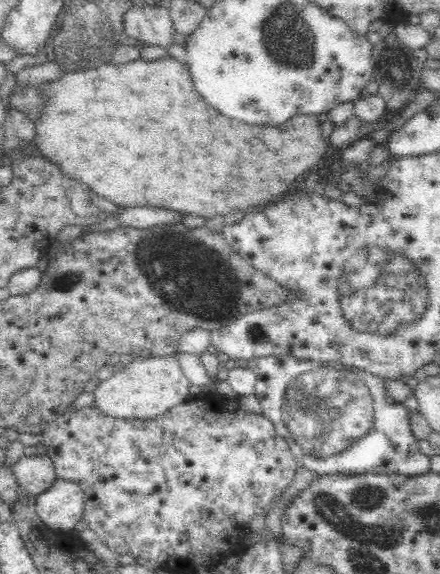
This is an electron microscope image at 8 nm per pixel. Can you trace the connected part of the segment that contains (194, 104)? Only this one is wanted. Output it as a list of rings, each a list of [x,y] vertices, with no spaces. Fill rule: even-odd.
[[[168,54],[152,61],[138,58],[121,65],[103,61],[98,68],[90,68],[90,71],[86,71],[86,68],[82,66],[77,72],[63,73],[60,80],[42,84],[40,87],[46,90],[46,95],[50,96],[50,101],[46,103],[44,113],[34,121],[36,124],[36,143],[38,143],[36,147],[40,147],[38,152],[44,153],[48,159],[52,159],[52,162],[58,163],[60,165],[58,168],[64,174],[94,191],[98,198],[102,195],[108,197],[107,200],[114,205],[114,209],[142,206],[160,207],[160,209],[178,211],[183,216],[194,215],[204,219],[212,218],[215,215],[227,218],[236,211],[241,211],[246,215],[284,197],[302,177],[306,177],[314,167],[318,167],[322,163],[330,145],[330,141],[324,139],[322,121],[316,115],[294,115],[290,121],[286,121],[284,125],[278,125],[278,127],[246,125],[242,121],[234,121],[234,119],[220,115],[208,103],[204,103],[202,97],[198,97],[198,93],[192,87],[186,65]]]

